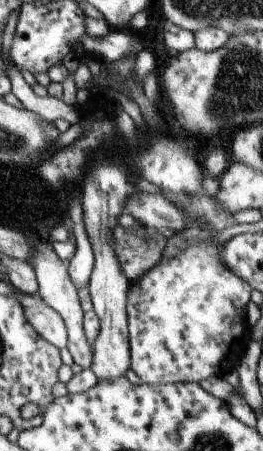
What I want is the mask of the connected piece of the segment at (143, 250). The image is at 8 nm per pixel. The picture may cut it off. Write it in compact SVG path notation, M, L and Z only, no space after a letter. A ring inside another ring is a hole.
M118 224L112 231L112 249L128 281L137 280L141 275L144 275L148 270L160 263L168 239L159 231L144 226L123 228Z

